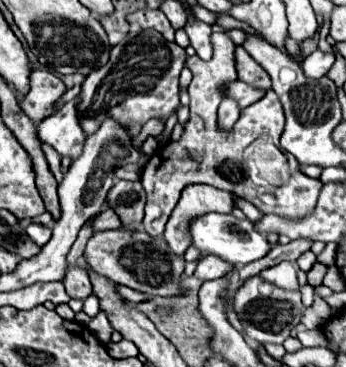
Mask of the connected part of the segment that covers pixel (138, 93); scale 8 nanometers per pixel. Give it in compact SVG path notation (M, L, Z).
M141 30L131 40L115 46L109 62L91 72L83 82L79 124L85 134L93 134L107 116L131 130L131 136L137 136L141 126L151 118L167 120L179 108L179 74L185 60L185 50L175 42L167 42L155 30Z

